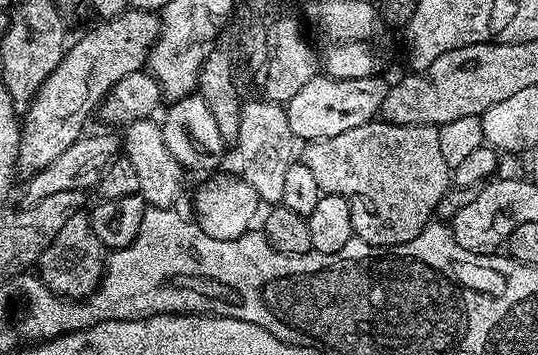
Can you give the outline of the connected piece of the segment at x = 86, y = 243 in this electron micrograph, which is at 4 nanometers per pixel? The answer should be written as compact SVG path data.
M80 213L69 217L65 225L61 225L61 233L53 237L53 241L45 249L37 264L38 278L60 299L78 301L87 298L97 290L103 279L105 266L105 248L103 243L93 233L90 218Z

